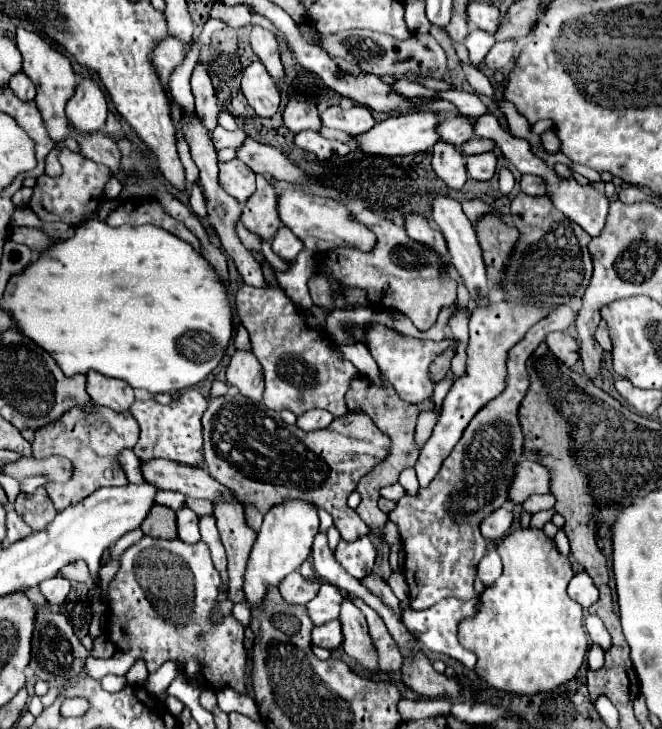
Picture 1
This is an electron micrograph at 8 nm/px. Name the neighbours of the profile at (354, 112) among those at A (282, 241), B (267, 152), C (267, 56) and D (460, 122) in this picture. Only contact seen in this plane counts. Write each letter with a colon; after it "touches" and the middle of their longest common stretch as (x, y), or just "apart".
A: apart
B: apart
C: apart
D: apart

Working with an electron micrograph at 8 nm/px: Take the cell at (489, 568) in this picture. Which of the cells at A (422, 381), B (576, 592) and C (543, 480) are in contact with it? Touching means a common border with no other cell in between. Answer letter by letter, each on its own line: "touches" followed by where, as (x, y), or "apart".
A: apart
B: apart
C: apart

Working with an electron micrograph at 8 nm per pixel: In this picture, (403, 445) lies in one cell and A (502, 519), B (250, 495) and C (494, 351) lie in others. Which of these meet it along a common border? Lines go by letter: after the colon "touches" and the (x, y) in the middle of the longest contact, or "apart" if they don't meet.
A: apart
B: touches (381, 432)
C: touches (417, 458)

